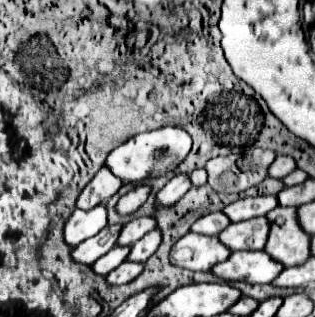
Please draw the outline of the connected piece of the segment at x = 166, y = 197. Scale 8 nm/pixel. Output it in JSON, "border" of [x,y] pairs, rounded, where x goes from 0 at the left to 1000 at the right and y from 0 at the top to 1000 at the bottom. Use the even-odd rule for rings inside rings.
{"border":[[[556,552],[511,603],[498,603],[492,640],[505,653],[543,653],[600,603],[600,590],[606,590],[600,552]]]}

